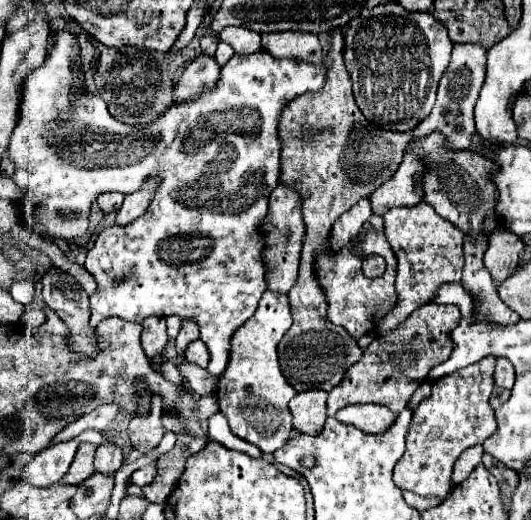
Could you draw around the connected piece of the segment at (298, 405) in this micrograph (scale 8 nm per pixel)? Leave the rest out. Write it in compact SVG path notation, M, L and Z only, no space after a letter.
M310 390L300 392L290 400L290 414L294 430L310 436L318 436L326 422L326 398L328 392Z

